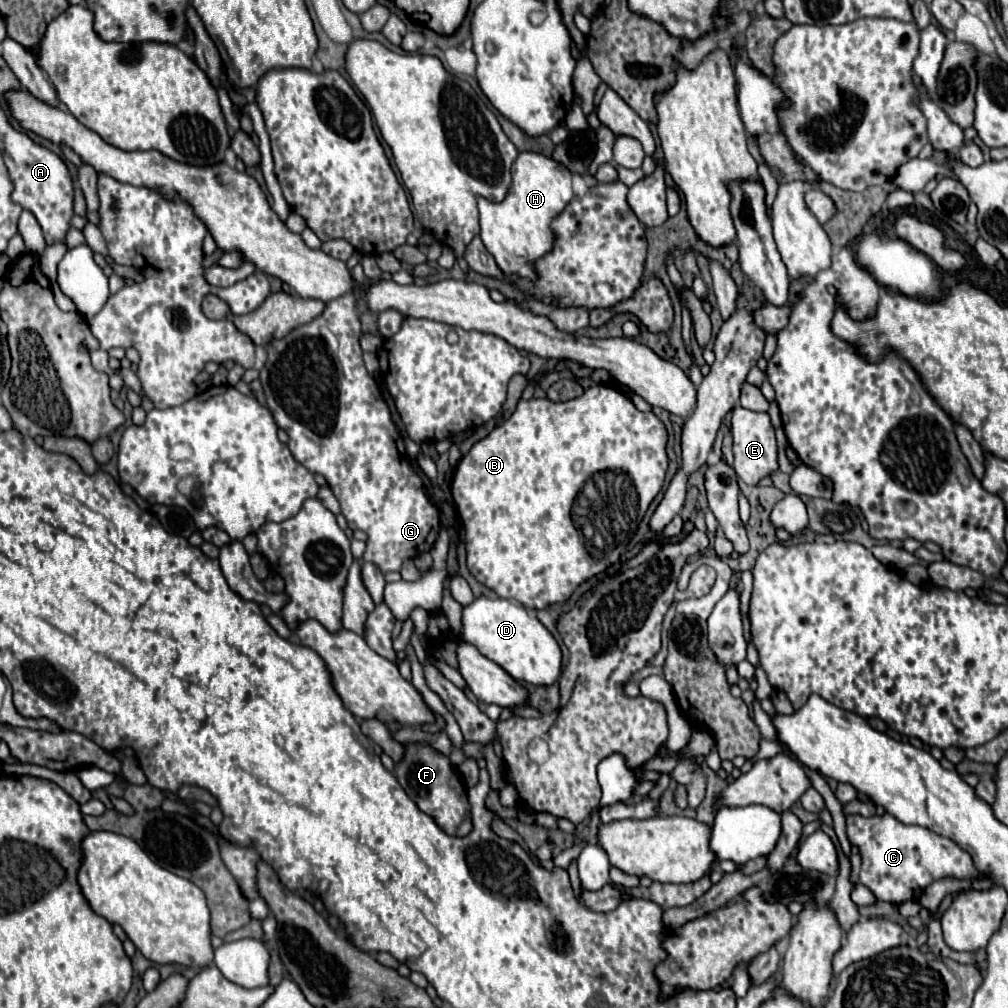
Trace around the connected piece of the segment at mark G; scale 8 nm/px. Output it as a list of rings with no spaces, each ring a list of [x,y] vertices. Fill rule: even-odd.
[[[348,294],[348,296],[340,296],[332,302],[326,304],[324,312],[320,316],[316,316],[312,322],[300,326],[300,328],[294,328],[286,338],[282,338],[280,342],[278,340],[272,340],[272,344],[266,346],[266,352],[268,352],[268,360],[266,360],[266,366],[260,370],[260,382],[262,382],[262,388],[264,388],[264,394],[266,394],[266,400],[268,400],[268,406],[272,410],[272,416],[276,420],[276,424],[280,428],[284,428],[288,432],[288,448],[292,452],[292,456],[302,464],[306,466],[312,474],[322,474],[330,486],[330,490],[334,492],[334,496],[338,498],[340,502],[340,508],[342,508],[342,514],[344,518],[348,520],[348,528],[350,530],[364,530],[368,534],[368,542],[366,542],[366,552],[362,556],[364,562],[372,562],[376,564],[382,572],[390,572],[390,570],[400,570],[402,562],[408,560],[408,558],[416,558],[418,554],[422,552],[428,552],[436,538],[438,538],[438,532],[440,532],[440,512],[438,508],[430,502],[426,490],[424,490],[424,482],[422,478],[416,474],[416,470],[410,466],[406,454],[404,454],[404,444],[402,444],[402,438],[400,434],[396,432],[396,426],[392,422],[392,416],[390,416],[390,410],[386,406],[386,402],[382,400],[380,396],[380,390],[374,382],[374,378],[366,372],[364,368],[364,362],[362,362],[362,348],[358,344],[358,338],[360,338],[360,322],[358,322],[358,308],[356,308],[356,294]],[[326,330],[330,330],[334,334],[334,340],[338,344],[338,348],[330,348],[330,342],[326,342]]]

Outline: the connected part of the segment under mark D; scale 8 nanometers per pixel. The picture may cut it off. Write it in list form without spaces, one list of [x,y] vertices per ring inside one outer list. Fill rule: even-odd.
[[[476,598],[470,606],[462,608],[462,640],[474,644],[480,654],[484,654],[486,658],[490,658],[492,662],[496,662],[500,668],[504,668],[514,680],[518,682],[526,682],[532,686],[552,686],[560,680],[562,674],[562,652],[558,642],[554,640],[554,636],[548,632],[548,628],[536,618],[534,612],[530,612],[528,608],[506,600],[506,598]]]

